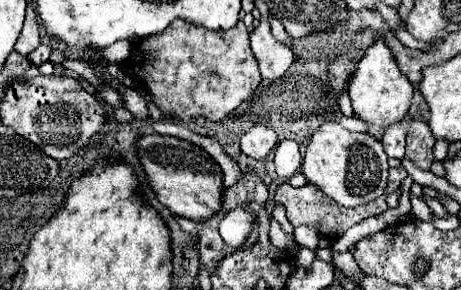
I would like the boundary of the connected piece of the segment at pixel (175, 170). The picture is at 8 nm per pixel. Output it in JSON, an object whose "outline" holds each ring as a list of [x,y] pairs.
{"outline":[[[153,132],[139,138],[137,152],[159,202],[167,206],[175,216],[193,222],[205,222],[209,216],[215,216],[221,210],[223,172],[221,166],[203,148],[173,136]]]}

